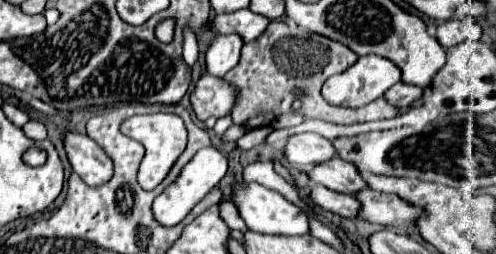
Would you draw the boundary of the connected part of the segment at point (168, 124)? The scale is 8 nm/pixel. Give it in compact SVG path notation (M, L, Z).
M157 112L157 114L131 116L121 124L121 132L145 146L145 155L139 166L137 180L141 184L141 188L146 191L153 190L157 184L161 184L165 180L171 166L177 162L177 158L181 156L181 152L185 150L185 144L187 144L187 130L183 126L183 120L175 114Z

